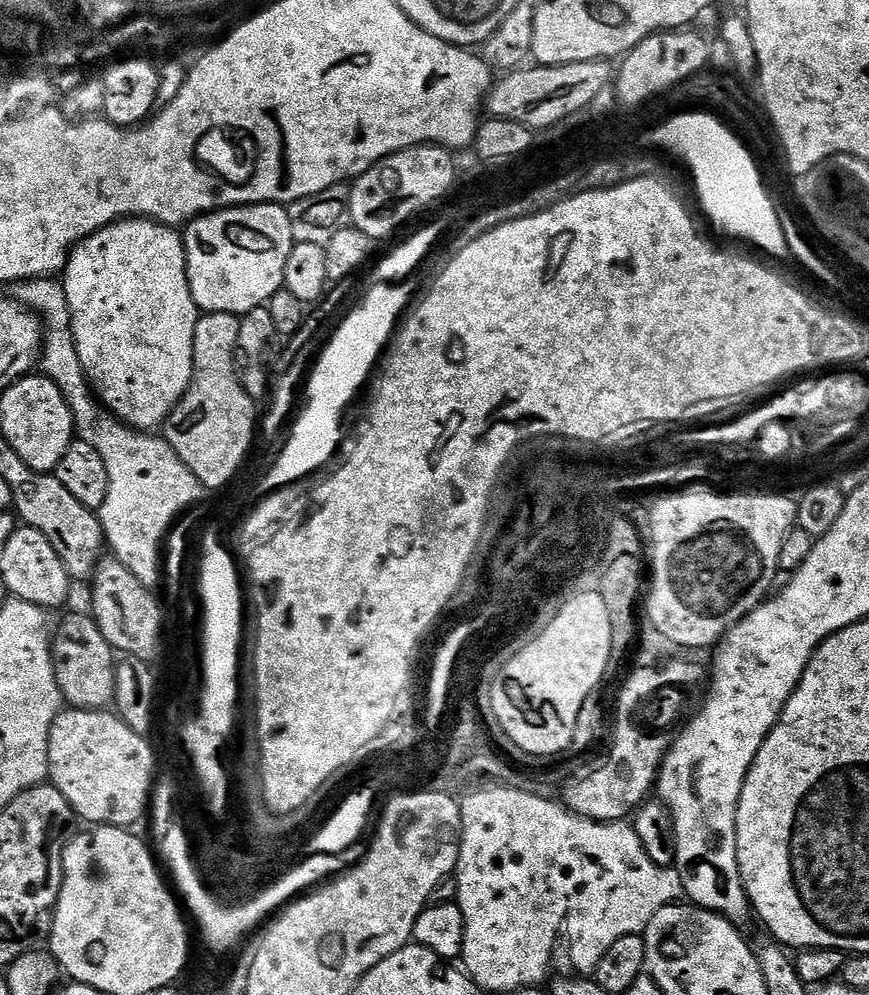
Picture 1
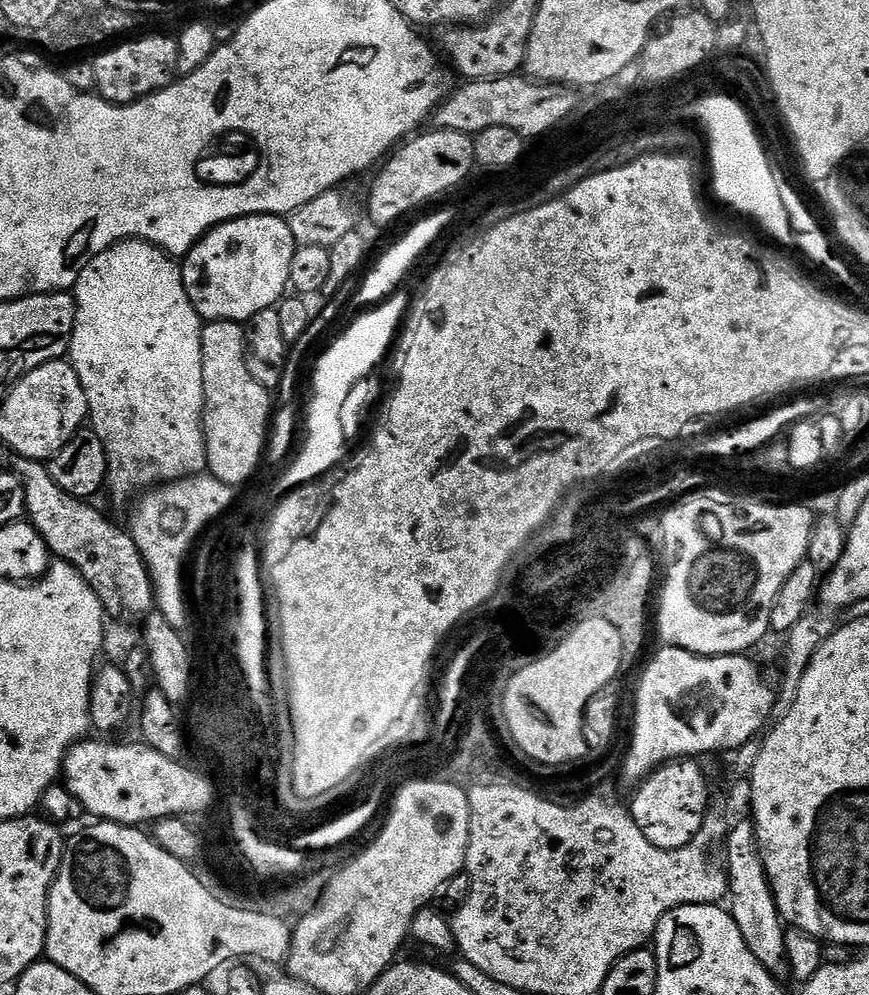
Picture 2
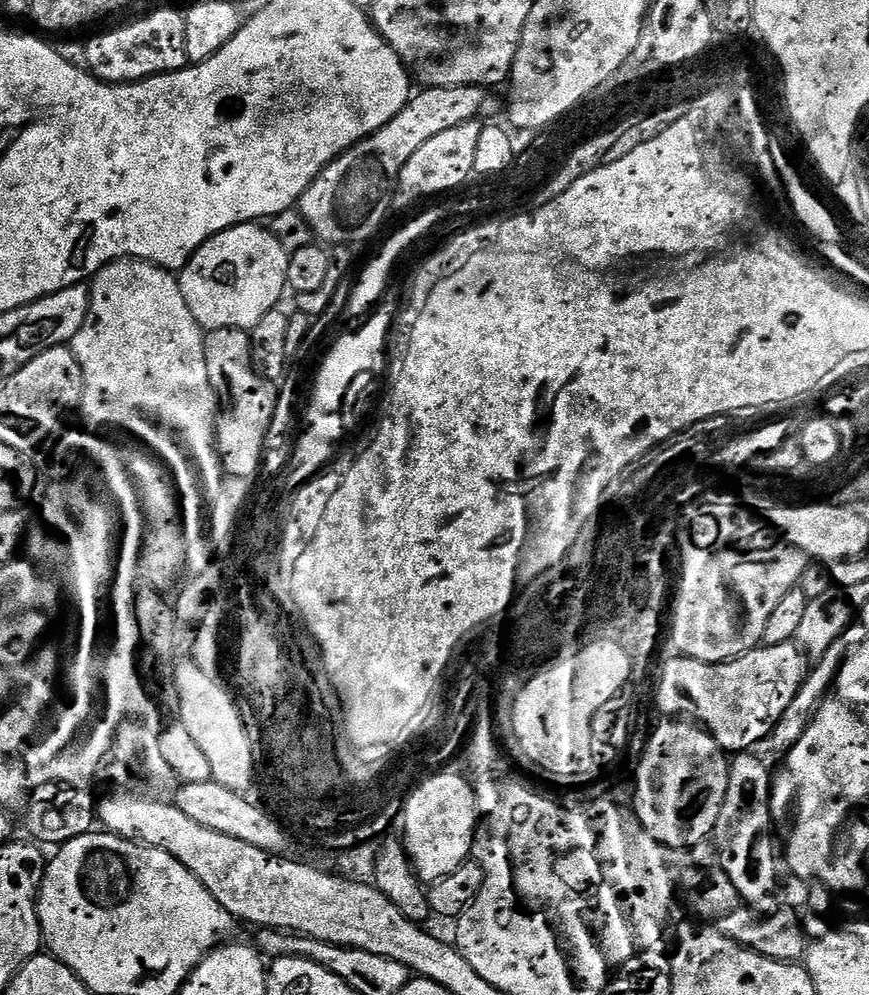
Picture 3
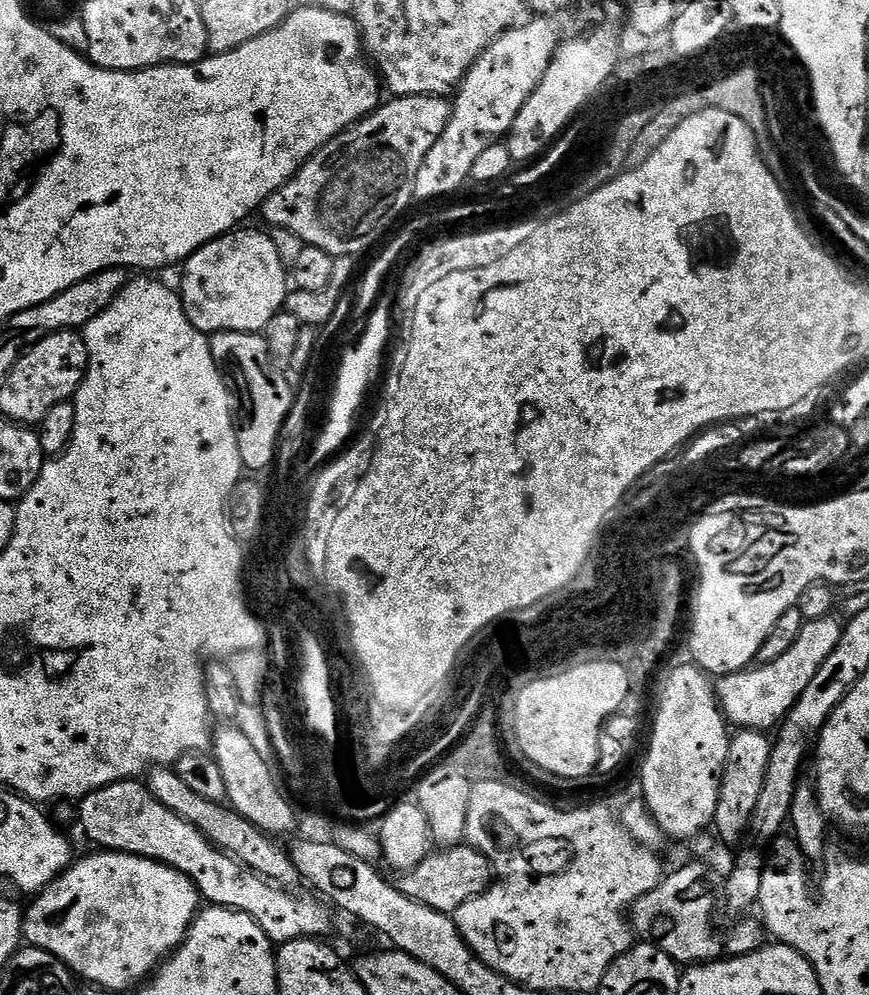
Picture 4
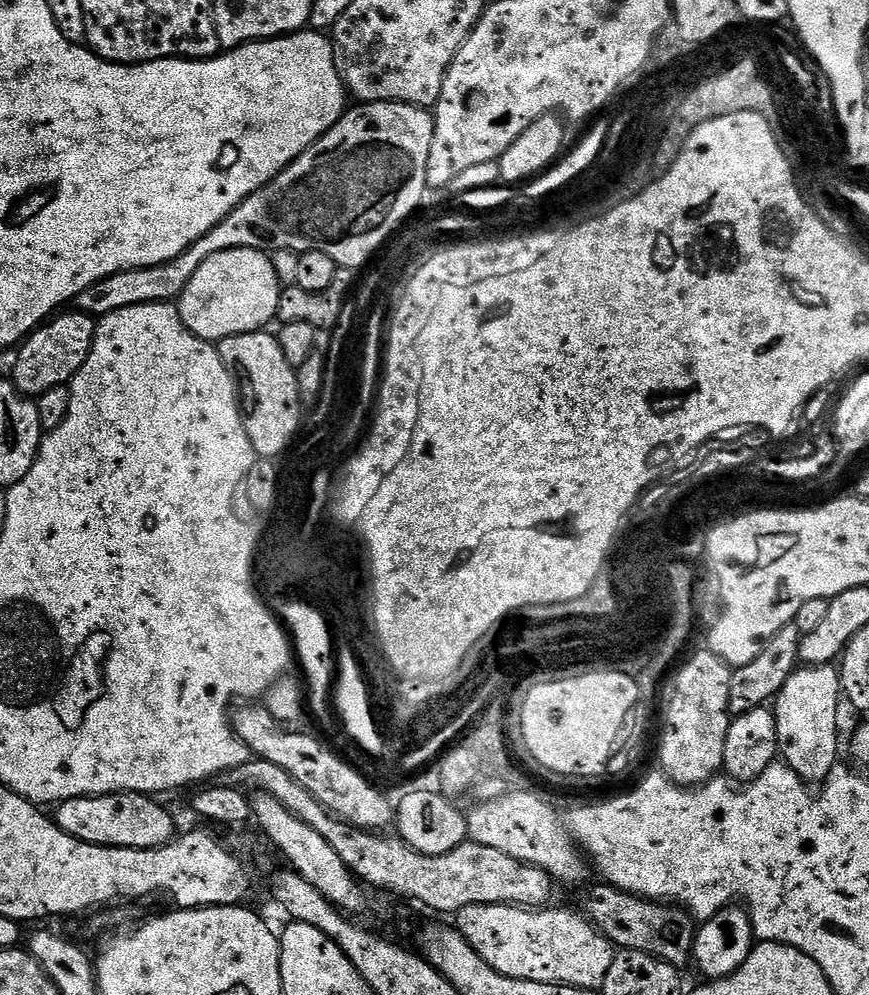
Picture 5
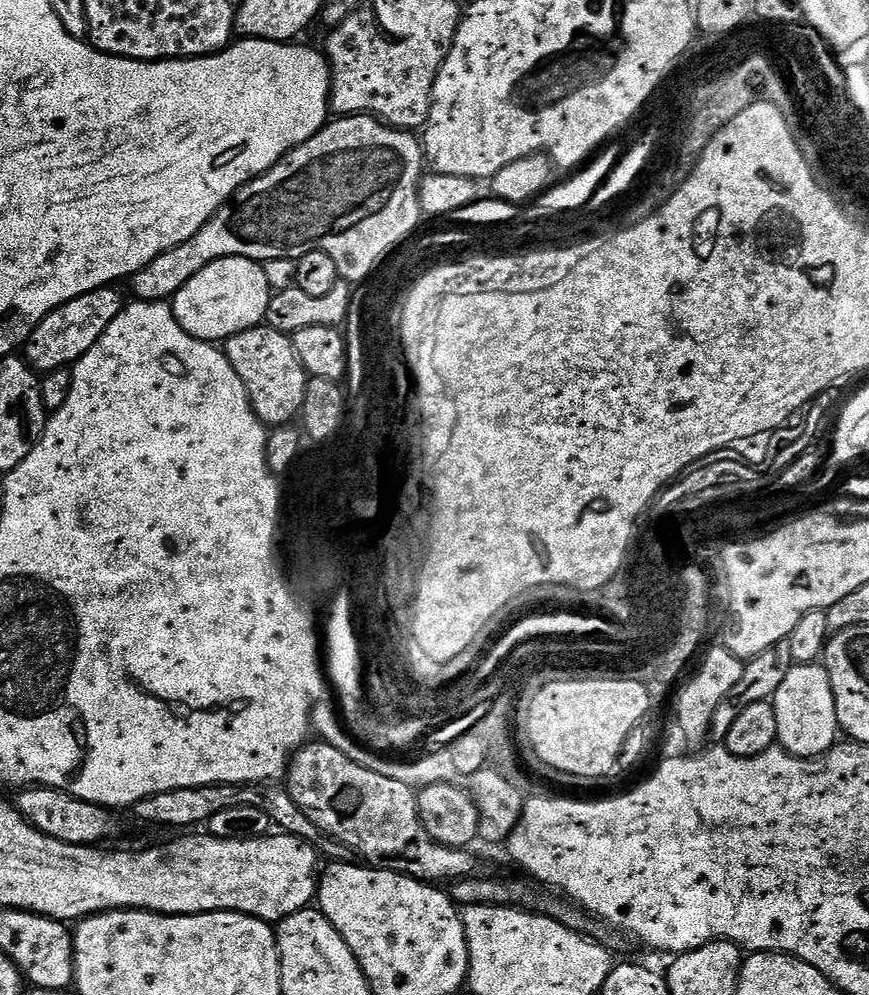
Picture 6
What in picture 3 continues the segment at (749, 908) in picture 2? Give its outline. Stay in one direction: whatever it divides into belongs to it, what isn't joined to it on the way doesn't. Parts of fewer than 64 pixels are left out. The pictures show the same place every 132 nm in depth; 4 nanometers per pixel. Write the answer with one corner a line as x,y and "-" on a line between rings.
749,750
745,752
737,752
731,757
728,765
728,785
726,786
726,802
722,802
722,814
718,814
718,822
716,823
716,830
714,833
714,856
718,861
718,867
720,867
726,874
729,875
730,881
733,882
734,887
738,890
738,894
744,899
745,903
757,913
768,914
777,907
778,901
776,901
776,883
780,880
780,868
776,865
776,856
778,860
778,844
772,841
772,832
774,836
774,825
772,823
772,777
773,773
768,772
768,764
760,756
755,756
756,752

